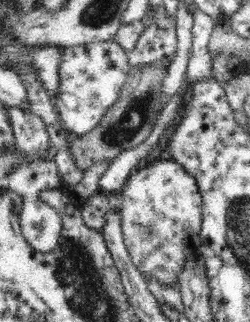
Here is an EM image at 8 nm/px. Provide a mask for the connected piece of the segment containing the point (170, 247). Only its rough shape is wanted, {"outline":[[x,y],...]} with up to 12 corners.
{"outline":[[173,160],[119,191],[121,236],[146,281],[178,289],[203,200]]}

